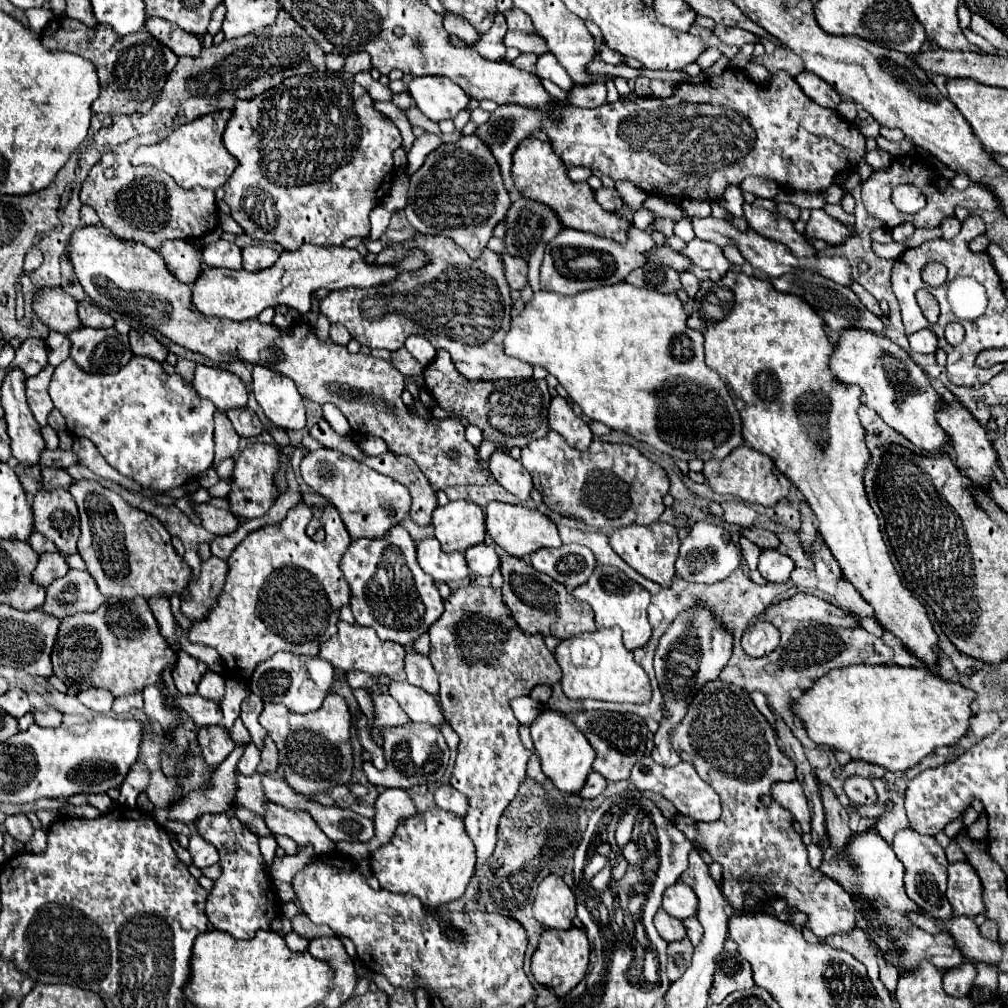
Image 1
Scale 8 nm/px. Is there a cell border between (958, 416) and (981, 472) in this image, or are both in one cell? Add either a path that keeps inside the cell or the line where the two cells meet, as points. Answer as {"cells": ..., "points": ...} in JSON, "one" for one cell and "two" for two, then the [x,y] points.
{"cells":"one","points":[[976,463]]}

